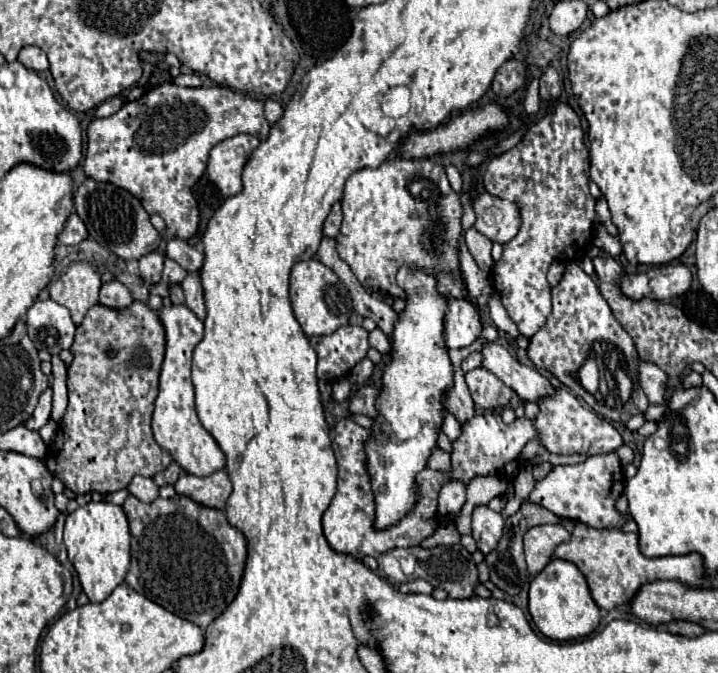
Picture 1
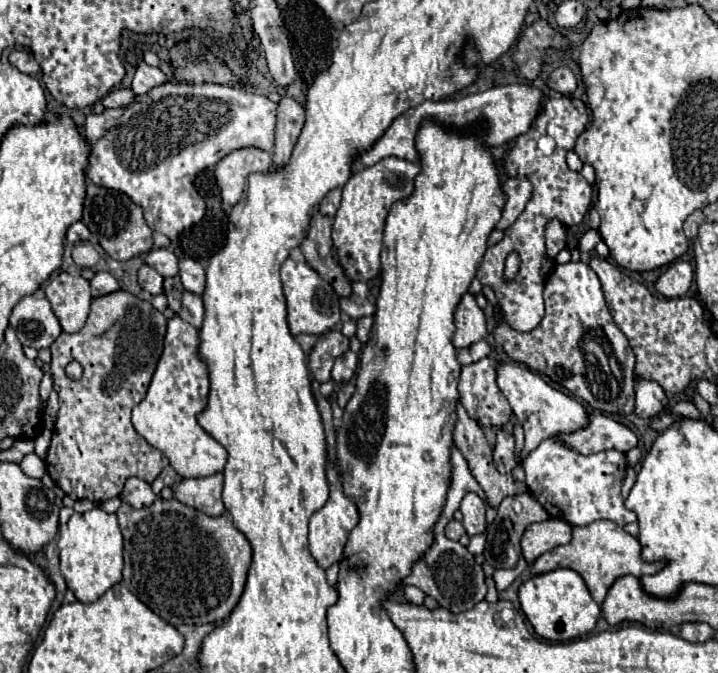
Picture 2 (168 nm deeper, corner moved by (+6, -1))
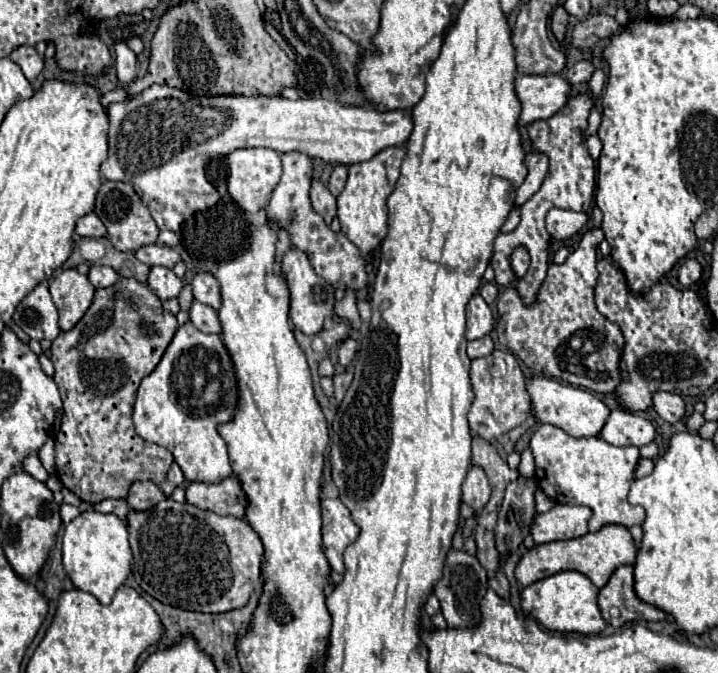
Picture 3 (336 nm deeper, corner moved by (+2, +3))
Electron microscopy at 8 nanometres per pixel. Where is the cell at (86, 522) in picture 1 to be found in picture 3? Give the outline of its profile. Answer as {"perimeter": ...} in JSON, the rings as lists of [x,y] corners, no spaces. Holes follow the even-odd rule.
{"perimeter":[[[96,510],[82,512],[70,524],[66,524],[62,556],[64,570],[72,584],[78,590],[96,596],[102,604],[108,604],[130,574],[132,550],[128,544],[128,528],[116,514],[100,514]]]}

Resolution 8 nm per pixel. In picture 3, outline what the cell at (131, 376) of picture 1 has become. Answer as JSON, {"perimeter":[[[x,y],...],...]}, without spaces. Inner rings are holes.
{"perimeter":[[[124,278],[110,288],[96,290],[92,306],[82,320],[72,330],[60,332],[60,336],[52,340],[50,360],[56,370],[54,382],[64,402],[62,426],[56,434],[56,476],[80,500],[96,504],[106,498],[126,498],[132,482],[150,480],[160,484],[166,478],[174,456],[170,450],[152,446],[134,432],[132,408],[140,382],[158,366],[176,328],[176,316],[164,312],[160,298],[156,298],[146,284],[134,278]]]}

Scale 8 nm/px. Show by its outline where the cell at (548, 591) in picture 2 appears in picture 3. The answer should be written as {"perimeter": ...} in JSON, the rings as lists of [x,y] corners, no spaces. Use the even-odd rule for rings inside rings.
{"perimeter":[[[564,570],[522,588],[522,610],[552,632],[598,634],[606,622],[598,608],[598,588],[580,572]]]}

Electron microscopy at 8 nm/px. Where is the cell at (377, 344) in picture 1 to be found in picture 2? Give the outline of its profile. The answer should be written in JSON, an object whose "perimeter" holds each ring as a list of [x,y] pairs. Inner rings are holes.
{"perimeter":[[[362,316],[356,320],[356,336],[364,344],[368,340],[368,330],[372,328],[372,316]]]}

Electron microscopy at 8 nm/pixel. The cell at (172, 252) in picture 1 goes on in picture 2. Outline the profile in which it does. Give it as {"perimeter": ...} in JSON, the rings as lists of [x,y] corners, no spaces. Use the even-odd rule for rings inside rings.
{"perimeter":[[[180,258],[180,278],[182,278],[182,286],[188,292],[194,294],[202,294],[204,286],[206,286],[206,276],[204,276],[204,268],[200,262],[192,260],[192,258]]]}

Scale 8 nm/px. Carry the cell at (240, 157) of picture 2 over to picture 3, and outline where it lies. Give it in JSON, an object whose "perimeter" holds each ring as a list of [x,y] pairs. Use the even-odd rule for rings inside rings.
{"perimeter":[[[242,148],[234,150],[228,156],[228,192],[234,202],[245,211],[247,220],[254,225],[264,224],[266,221],[266,204],[268,198],[278,184],[282,174],[280,156],[268,148]]]}

